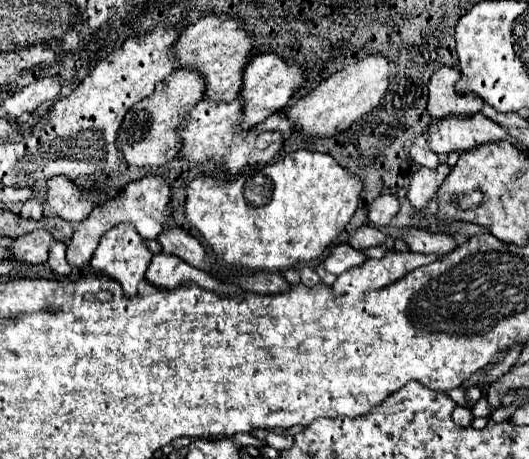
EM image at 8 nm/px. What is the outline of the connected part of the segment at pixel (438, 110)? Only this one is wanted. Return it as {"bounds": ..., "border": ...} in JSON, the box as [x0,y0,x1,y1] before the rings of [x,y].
{"bounds":[427,67,485,121],"border":[[[457,67],[439,69],[429,81],[429,103],[427,111],[433,119],[441,121],[445,117],[473,117],[483,111],[485,101],[473,93],[459,95],[455,91],[455,81],[461,77]]]}

